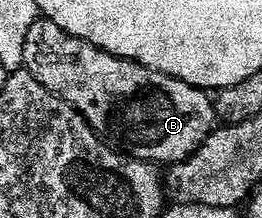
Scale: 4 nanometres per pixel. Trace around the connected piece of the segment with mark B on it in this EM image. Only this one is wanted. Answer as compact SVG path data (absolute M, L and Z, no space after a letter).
M41 18L33 30L29 30L23 62L26 71L31 72L41 86L48 88L54 96L60 96L66 104L72 104L100 138L118 146L128 156L136 156L138 160L149 160L156 166L179 164L190 158L217 127L215 105L204 89L194 88L177 78L134 64L132 60L122 60L102 52L97 46L61 30L61 26L51 20Z

